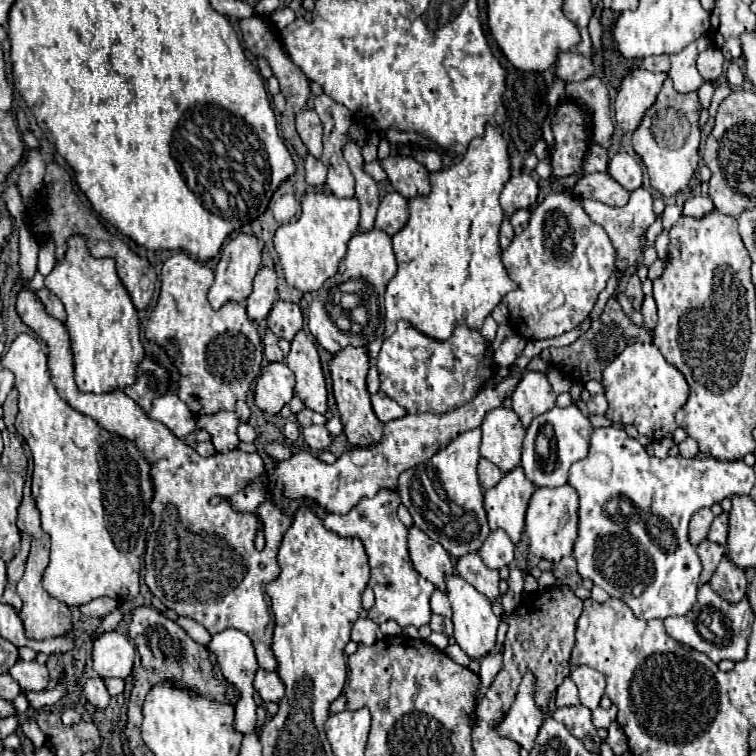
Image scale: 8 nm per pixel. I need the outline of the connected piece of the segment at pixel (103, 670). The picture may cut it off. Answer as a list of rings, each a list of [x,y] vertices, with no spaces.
[[[108,632],[94,640],[94,670],[102,678],[128,678],[134,668],[136,648],[120,632]]]

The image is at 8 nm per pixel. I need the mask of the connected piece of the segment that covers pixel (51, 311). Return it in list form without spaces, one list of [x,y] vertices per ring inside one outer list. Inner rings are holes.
[[[42,288],[36,296],[38,296],[38,300],[42,302],[42,306],[44,306],[44,310],[48,312],[48,316],[52,316],[52,318],[56,318],[56,320],[60,320],[60,322],[66,322],[64,306],[62,306],[62,302],[60,302],[52,292],[48,292],[46,288]]]

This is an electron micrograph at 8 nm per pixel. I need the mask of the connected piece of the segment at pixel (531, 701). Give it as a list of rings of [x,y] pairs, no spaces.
[[[526,672],[512,706],[508,712],[504,712],[504,718],[494,724],[494,730],[500,738],[510,738],[522,748],[530,750],[542,720],[544,712],[536,704],[536,678],[532,672]]]

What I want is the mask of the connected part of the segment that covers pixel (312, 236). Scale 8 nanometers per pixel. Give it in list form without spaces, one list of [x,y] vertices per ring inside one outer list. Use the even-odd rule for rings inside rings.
[[[310,192],[302,198],[302,214],[298,220],[282,224],[274,234],[274,248],[284,268],[284,278],[292,288],[302,292],[318,292],[322,284],[336,274],[340,260],[346,256],[348,240],[358,232],[358,200],[336,198],[326,192]]]

